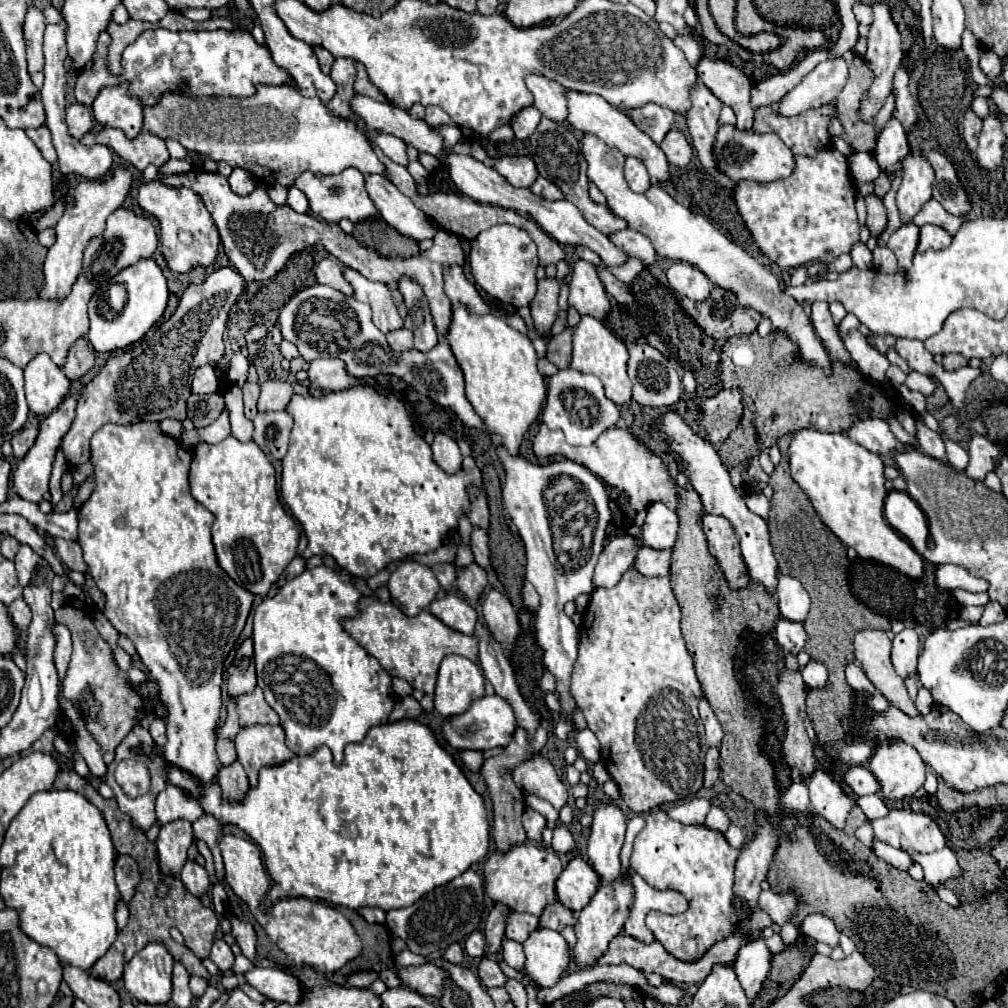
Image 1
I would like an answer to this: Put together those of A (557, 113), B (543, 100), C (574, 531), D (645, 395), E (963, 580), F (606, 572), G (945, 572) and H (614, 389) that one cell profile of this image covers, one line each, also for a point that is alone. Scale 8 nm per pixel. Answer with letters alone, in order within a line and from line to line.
A B
C
D
E G
F
H

